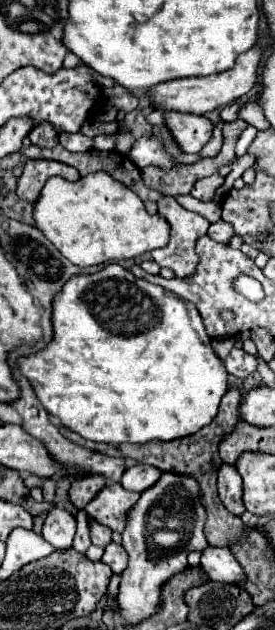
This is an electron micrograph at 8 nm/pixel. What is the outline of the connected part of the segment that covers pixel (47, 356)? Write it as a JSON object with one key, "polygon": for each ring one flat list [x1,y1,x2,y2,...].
{"polygon":[[108,265,92,275,72,277,54,297,54,341,40,353,20,359,40,403,70,431,98,443,174,441,210,425,228,389,228,371,212,349,202,317,190,301,136,279,120,265]]}

